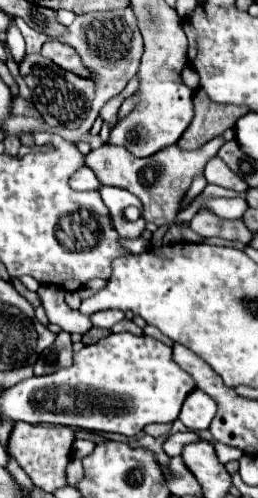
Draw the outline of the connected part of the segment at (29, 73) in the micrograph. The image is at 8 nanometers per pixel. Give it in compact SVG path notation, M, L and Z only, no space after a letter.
M27 53L19 63L19 73L25 79L33 103L37 111L43 115L45 123L51 127L63 125L67 129L75 129L81 125L81 121L87 117L93 97L95 97L95 81L83 79L75 73L69 73L55 63L51 63L47 57L41 57L41 53Z

